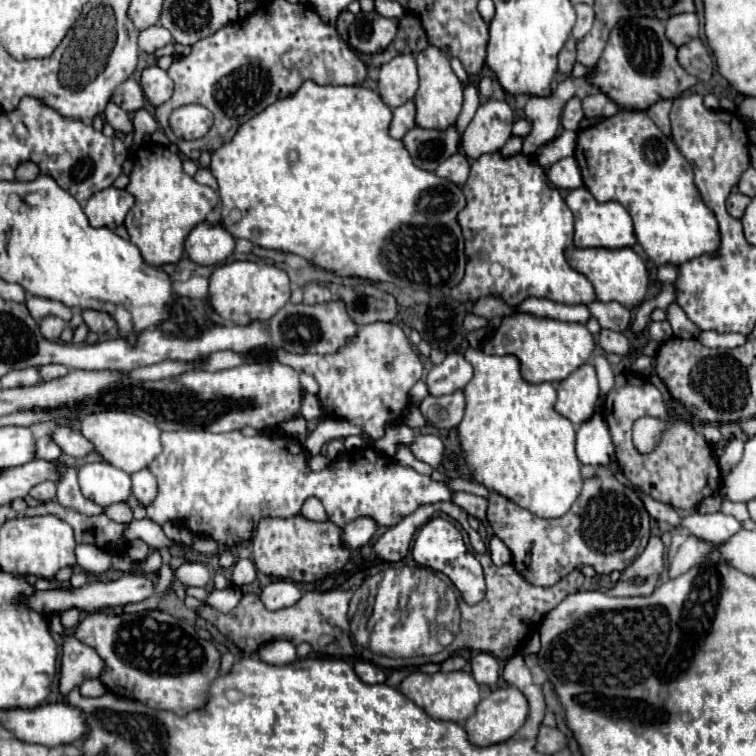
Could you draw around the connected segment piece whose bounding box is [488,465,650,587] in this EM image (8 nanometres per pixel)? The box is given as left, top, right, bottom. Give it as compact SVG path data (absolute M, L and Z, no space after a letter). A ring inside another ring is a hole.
M602 465L596 477L584 479L578 501L558 519L536 517L494 491L488 495L488 501L488 521L494 533L510 549L514 569L520 569L526 581L540 587L556 585L578 565L594 565L600 575L624 571L638 557L642 541L646 545L650 537L650 515L646 513L642 499L628 485L622 485L610 467Z

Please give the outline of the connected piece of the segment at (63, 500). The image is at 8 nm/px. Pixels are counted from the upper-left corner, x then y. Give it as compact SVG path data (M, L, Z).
M56 459L54 461L54 471L58 473L58 481L56 481L56 489L58 489L58 503L66 509L74 509L82 515L100 515L104 509L100 505L96 505L94 501L88 501L80 487L78 487L78 479L76 479L76 467L74 465L66 465L64 461Z

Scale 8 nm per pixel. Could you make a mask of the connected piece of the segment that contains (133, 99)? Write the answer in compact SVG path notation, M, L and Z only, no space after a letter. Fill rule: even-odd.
M130 77L130 79L126 79L126 81L116 89L112 101L118 103L124 111L134 113L134 111L138 111L138 109L144 107L146 97L144 97L144 91L140 89L140 83Z

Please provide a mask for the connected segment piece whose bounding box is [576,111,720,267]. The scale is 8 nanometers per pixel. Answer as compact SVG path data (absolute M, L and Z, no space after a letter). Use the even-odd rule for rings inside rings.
M620 111L614 117L602 119L600 123L580 129L576 143L576 161L580 165L584 185L596 201L618 201L624 205L634 221L636 241L644 253L660 265L682 265L704 253L716 255L720 249L720 229L712 209L702 201L700 191L694 185L694 173L674 141L664 135L644 111Z

